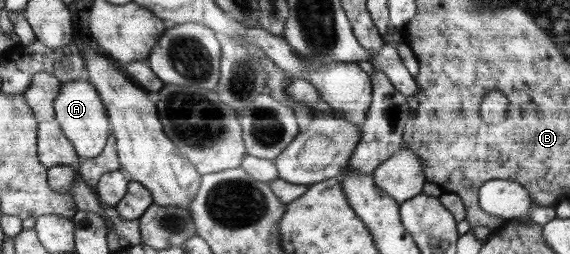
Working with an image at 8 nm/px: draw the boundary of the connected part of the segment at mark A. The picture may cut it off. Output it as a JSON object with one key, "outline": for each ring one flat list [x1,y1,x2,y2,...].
{"outline":[[81,78,62,83,58,96,54,98,54,118,62,134,72,143,81,159,94,158,104,150,110,135,109,118,103,100,88,79]]}

